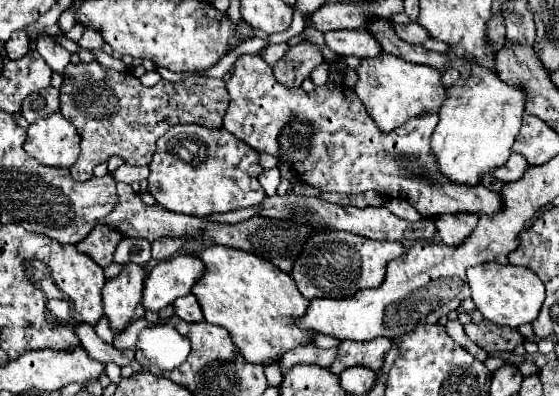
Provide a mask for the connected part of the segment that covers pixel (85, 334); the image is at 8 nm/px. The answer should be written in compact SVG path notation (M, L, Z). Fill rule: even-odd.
M77 324L75 330L73 330L81 342L81 348L87 350L87 354L95 360L99 360L101 364L107 364L107 362L113 362L117 366L129 366L131 360L133 360L133 352L131 350L117 350L113 344L107 344L103 342L91 324Z

